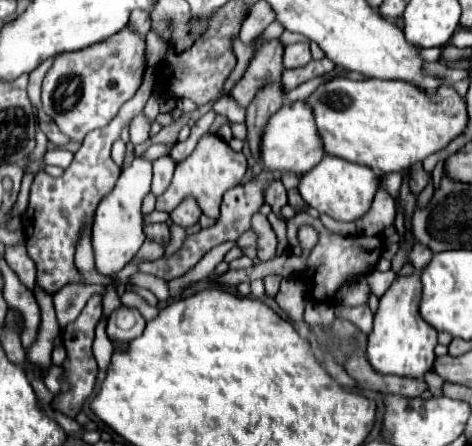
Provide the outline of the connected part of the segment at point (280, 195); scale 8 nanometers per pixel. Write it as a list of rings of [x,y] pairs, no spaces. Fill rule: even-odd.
[[[280,179],[272,181],[272,185],[268,187],[268,191],[266,191],[266,203],[270,203],[272,212],[286,222],[286,218],[281,214],[282,207],[286,205],[286,189],[284,189],[284,185],[282,185]]]

